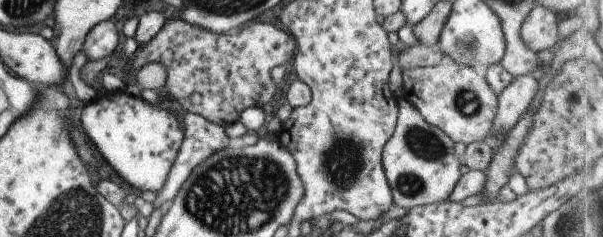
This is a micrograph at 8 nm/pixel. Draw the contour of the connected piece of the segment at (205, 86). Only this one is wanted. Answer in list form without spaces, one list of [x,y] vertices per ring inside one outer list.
[[[170,18],[146,46],[138,48],[128,65],[137,72],[146,64],[164,64],[166,84],[161,91],[167,97],[212,124],[230,126],[244,110],[262,107],[274,98],[273,72],[290,62],[295,44],[291,37],[270,23],[254,21],[234,34],[216,34],[182,18]]]

